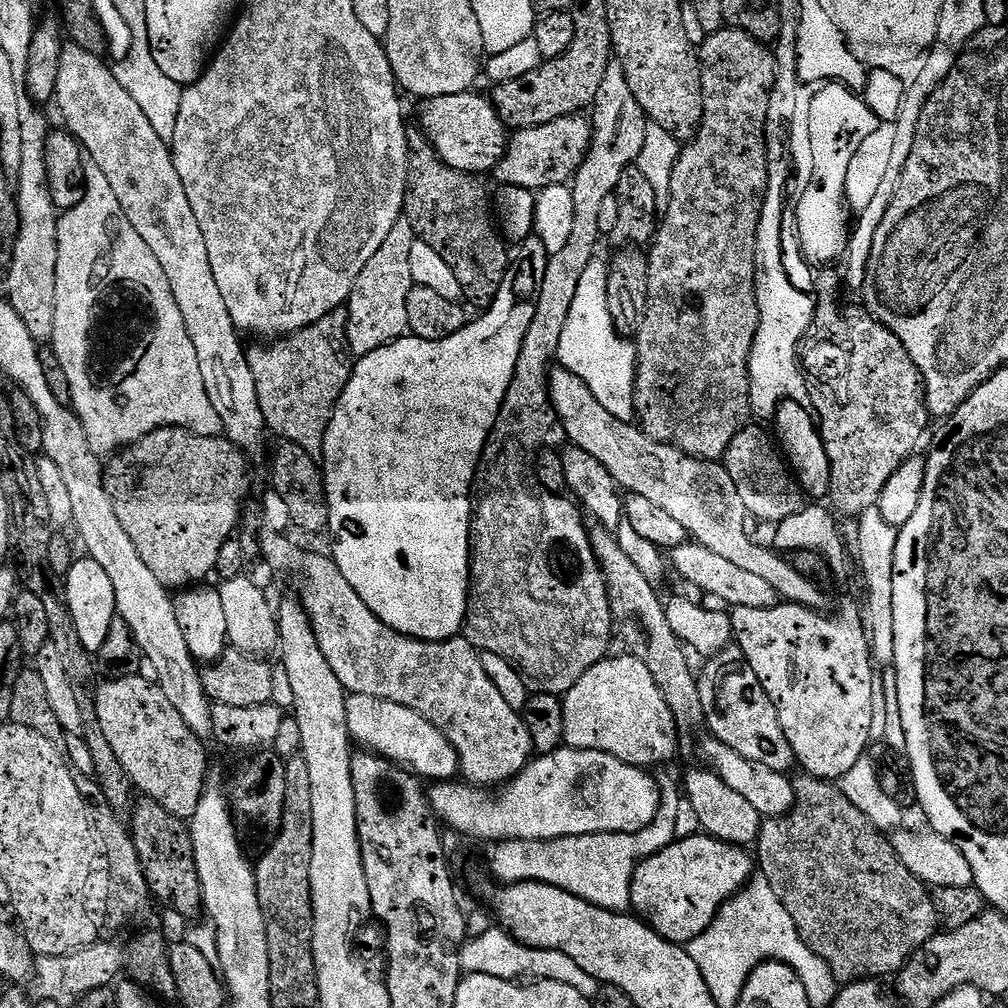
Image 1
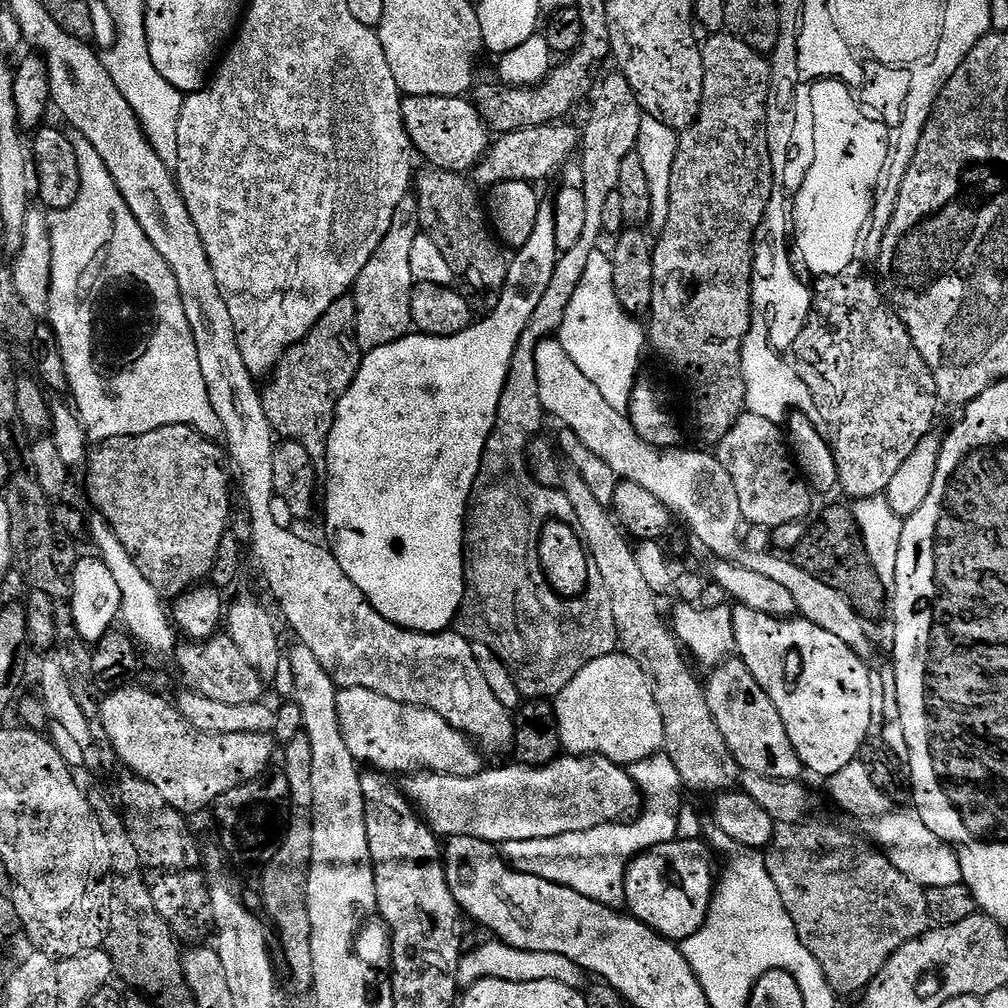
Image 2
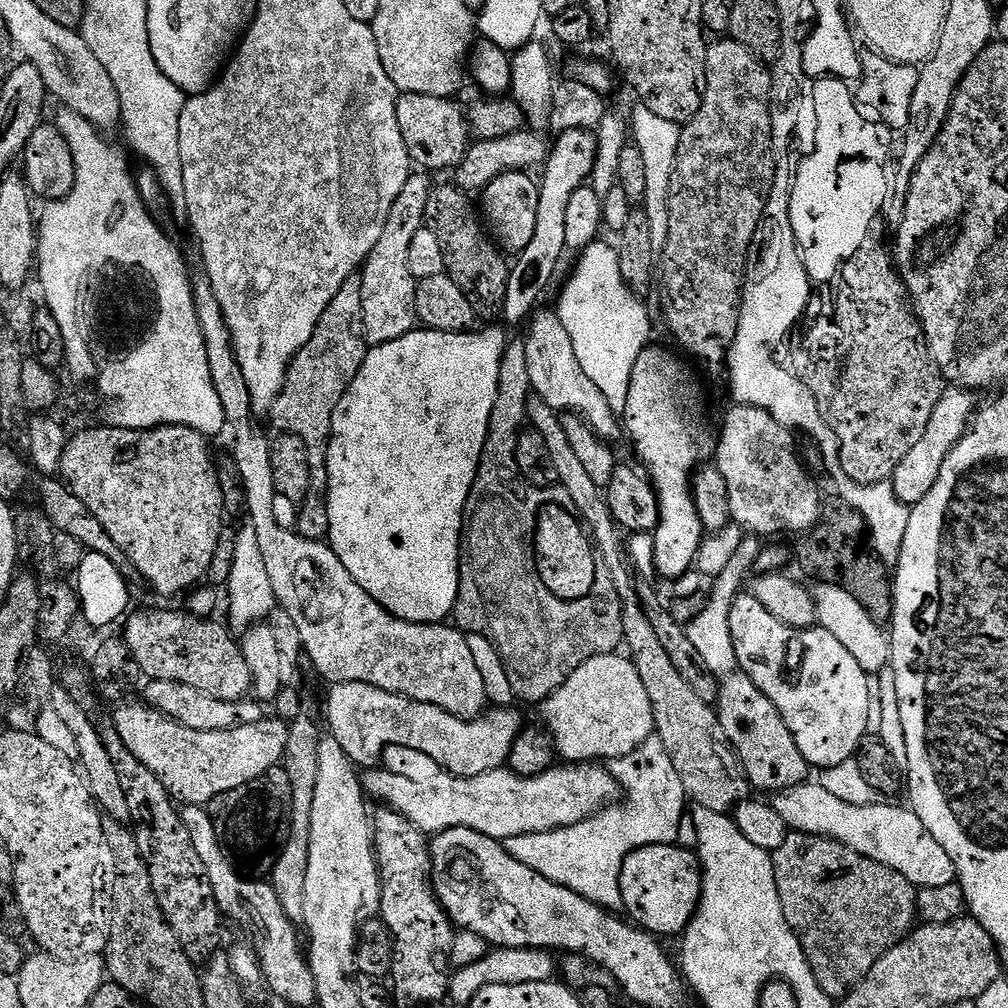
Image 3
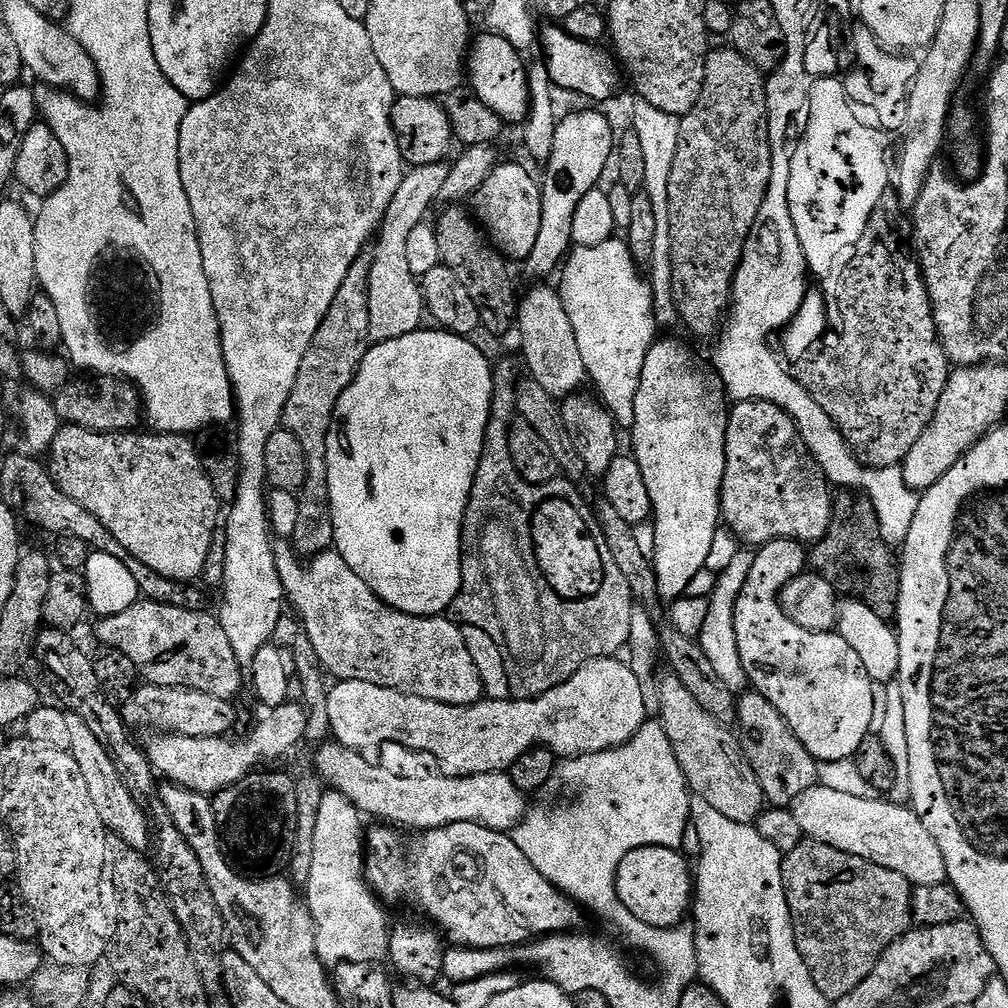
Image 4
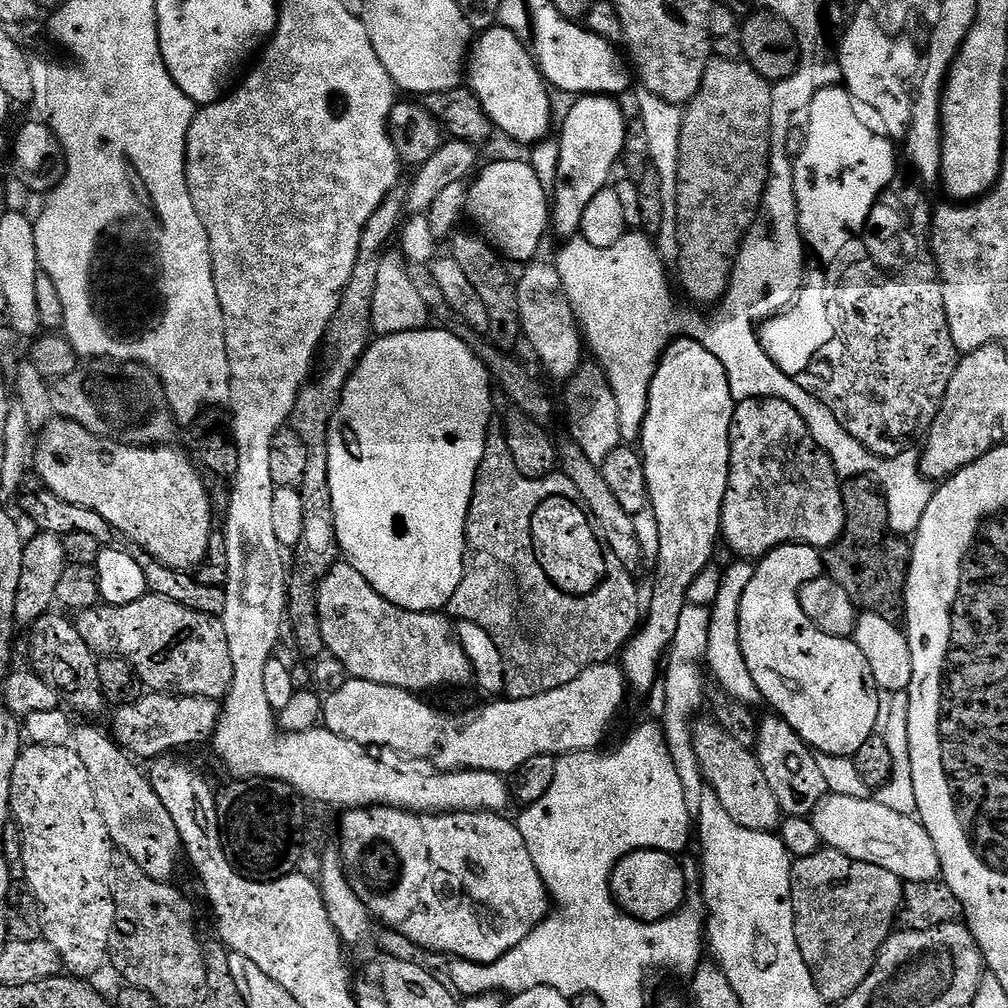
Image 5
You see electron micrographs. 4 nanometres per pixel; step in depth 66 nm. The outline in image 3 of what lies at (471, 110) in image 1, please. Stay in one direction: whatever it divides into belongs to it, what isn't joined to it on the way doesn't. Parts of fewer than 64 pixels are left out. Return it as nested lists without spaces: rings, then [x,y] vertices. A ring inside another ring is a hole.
[[[406,92],[397,95],[398,130],[402,130],[402,142],[406,142],[408,157],[413,165],[429,173],[437,174],[443,168],[455,170],[470,147],[470,129],[463,107],[455,99],[430,94]]]

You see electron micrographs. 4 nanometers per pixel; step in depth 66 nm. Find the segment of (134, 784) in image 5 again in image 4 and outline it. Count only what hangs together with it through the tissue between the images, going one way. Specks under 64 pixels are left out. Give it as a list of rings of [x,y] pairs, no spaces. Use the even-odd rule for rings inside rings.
[[[69,714],[66,723],[70,729],[68,751],[71,752],[74,762],[78,762],[78,770],[88,784],[90,798],[94,798],[94,806],[98,806],[98,814],[102,822],[134,850],[147,853],[150,848],[150,817],[142,807],[141,801],[132,795],[114,766],[110,754],[102,746],[102,742],[94,738],[94,733],[88,729],[86,722],[82,722],[82,718]]]

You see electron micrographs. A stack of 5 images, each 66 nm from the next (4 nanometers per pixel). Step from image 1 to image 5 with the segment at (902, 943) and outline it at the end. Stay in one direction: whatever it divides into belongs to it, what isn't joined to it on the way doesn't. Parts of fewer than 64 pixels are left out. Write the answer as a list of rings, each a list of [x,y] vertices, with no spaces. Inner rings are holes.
[[[827,846],[809,856],[801,856],[792,865],[792,905],[794,906],[794,934],[798,950],[814,978],[818,994],[829,1005],[845,1000],[870,974],[876,964],[882,945],[888,941],[897,923],[900,908],[904,905],[905,881],[882,866],[858,862],[846,854]]]

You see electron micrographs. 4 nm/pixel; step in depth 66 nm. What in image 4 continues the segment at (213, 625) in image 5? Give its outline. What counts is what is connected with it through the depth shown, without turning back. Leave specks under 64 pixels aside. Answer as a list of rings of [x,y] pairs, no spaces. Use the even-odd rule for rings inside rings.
[[[141,599],[130,610],[122,610],[122,614],[105,616],[97,619],[96,636],[105,644],[104,648],[122,653],[130,658],[137,668],[139,675],[149,684],[158,686],[178,686],[190,690],[200,690],[211,694],[214,698],[235,701],[242,688],[242,671],[240,663],[230,638],[226,635],[220,620],[207,610],[191,612],[178,606],[159,604],[153,600]]]

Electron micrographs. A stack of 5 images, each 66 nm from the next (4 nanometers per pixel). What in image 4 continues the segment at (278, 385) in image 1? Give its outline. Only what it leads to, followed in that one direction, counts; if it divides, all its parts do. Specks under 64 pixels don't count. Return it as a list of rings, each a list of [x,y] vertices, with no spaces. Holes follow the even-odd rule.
[[[368,250],[361,252],[354,266],[350,266],[346,282],[342,282],[338,294],[334,294],[334,302],[322,326],[318,326],[314,342],[310,342],[310,350],[298,372],[298,382],[294,384],[294,390],[284,407],[283,431],[294,434],[294,438],[302,442],[302,450],[306,450],[308,463],[308,477],[298,491],[298,526],[290,537],[292,547],[304,558],[319,556],[336,543],[328,481],[328,435],[332,429],[338,398],[342,398],[346,386],[354,382],[362,366],[362,358],[366,358],[373,343],[370,338],[371,266],[372,252]]]

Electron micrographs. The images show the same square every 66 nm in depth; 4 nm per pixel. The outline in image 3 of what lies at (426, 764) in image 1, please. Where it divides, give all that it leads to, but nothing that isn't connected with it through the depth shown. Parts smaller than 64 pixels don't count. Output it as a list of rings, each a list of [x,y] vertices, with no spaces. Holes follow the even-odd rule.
[[[342,682],[327,690],[328,701],[322,704],[327,731],[346,750],[352,763],[364,770],[375,769],[387,748],[409,748],[421,752],[425,761],[436,764],[451,776],[486,774],[507,765],[510,750],[522,731],[520,716],[512,708],[493,707],[475,720],[463,720],[438,706],[414,702],[366,682]]]

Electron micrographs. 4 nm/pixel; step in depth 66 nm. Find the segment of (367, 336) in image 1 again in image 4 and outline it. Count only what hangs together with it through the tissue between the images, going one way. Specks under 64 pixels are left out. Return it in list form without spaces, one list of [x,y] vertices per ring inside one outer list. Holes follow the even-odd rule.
[[[447,163],[431,164],[430,166],[418,166],[405,171],[402,178],[402,186],[398,186],[398,194],[390,202],[390,206],[384,215],[384,223],[380,225],[380,231],[374,240],[372,252],[372,266],[370,268],[370,338],[373,342],[381,344],[394,338],[402,338],[411,332],[421,331],[423,320],[426,320],[426,305],[424,302],[424,289],[421,281],[410,270],[408,256],[406,254],[406,238],[419,224],[429,219],[428,211],[432,203],[437,203],[442,194],[442,185],[448,177],[449,165]]]

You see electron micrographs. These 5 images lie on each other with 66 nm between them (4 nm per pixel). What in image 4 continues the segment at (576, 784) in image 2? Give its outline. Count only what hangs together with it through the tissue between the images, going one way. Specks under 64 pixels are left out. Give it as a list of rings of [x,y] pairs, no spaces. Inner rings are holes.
[[[335,742],[319,745],[317,752],[320,753],[316,756],[315,771],[325,785],[340,792],[365,817],[377,816],[380,819],[377,821],[404,830],[416,828],[412,830],[428,832],[432,828],[445,828],[448,824],[474,822],[492,828],[495,832],[508,832],[515,829],[526,815],[525,793],[514,786],[511,775],[502,772],[446,776],[435,766],[419,768],[416,764],[408,764],[403,776],[380,764],[371,764],[364,757],[367,755]]]

